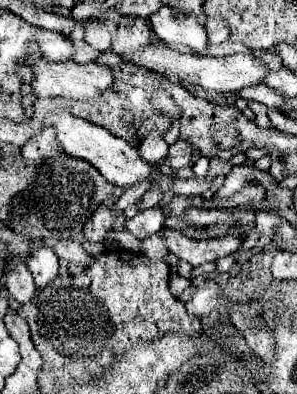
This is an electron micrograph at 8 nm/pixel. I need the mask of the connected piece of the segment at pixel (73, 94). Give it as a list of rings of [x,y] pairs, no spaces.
[[[39,59],[31,65],[33,71],[33,93],[37,97],[67,97],[75,101],[91,101],[99,97],[103,91],[107,91],[113,83],[113,71],[105,65],[97,63],[85,63],[79,65],[75,61],[61,61],[61,63],[51,63],[47,59]]]

